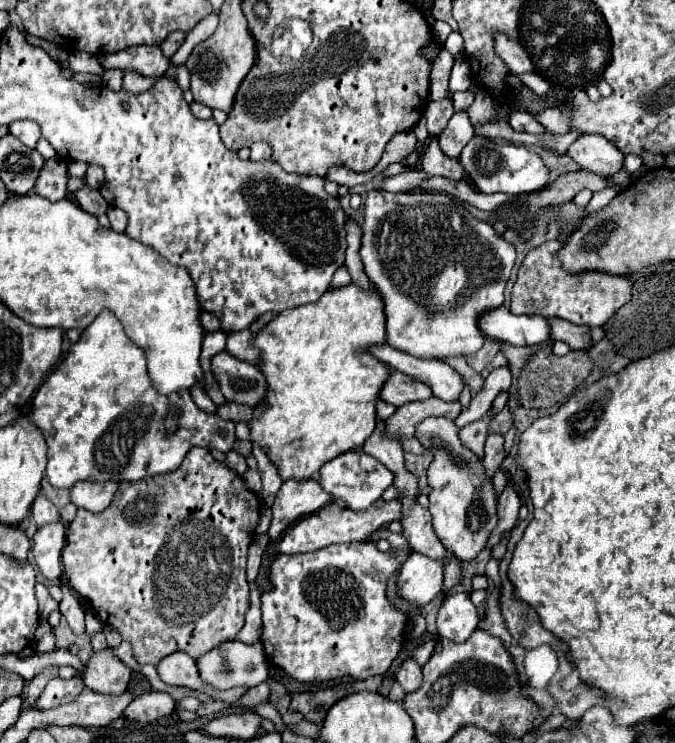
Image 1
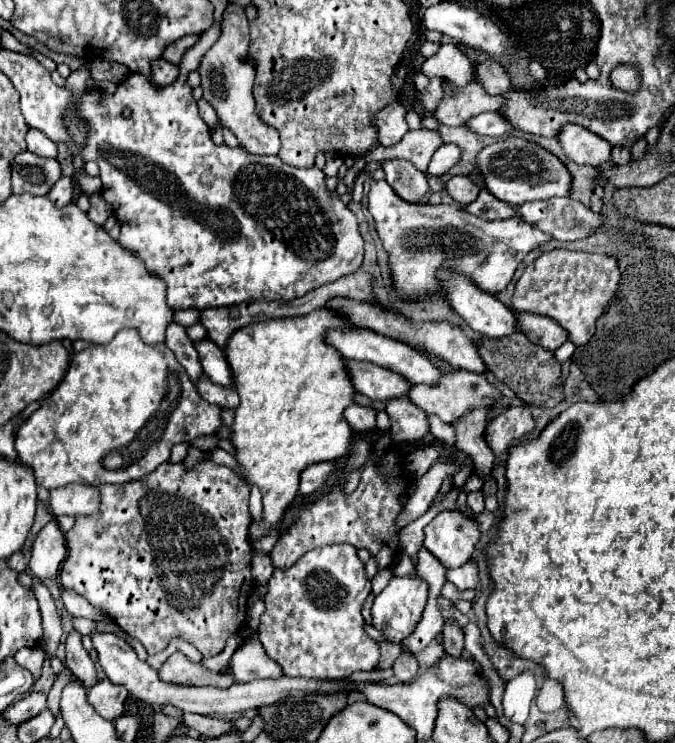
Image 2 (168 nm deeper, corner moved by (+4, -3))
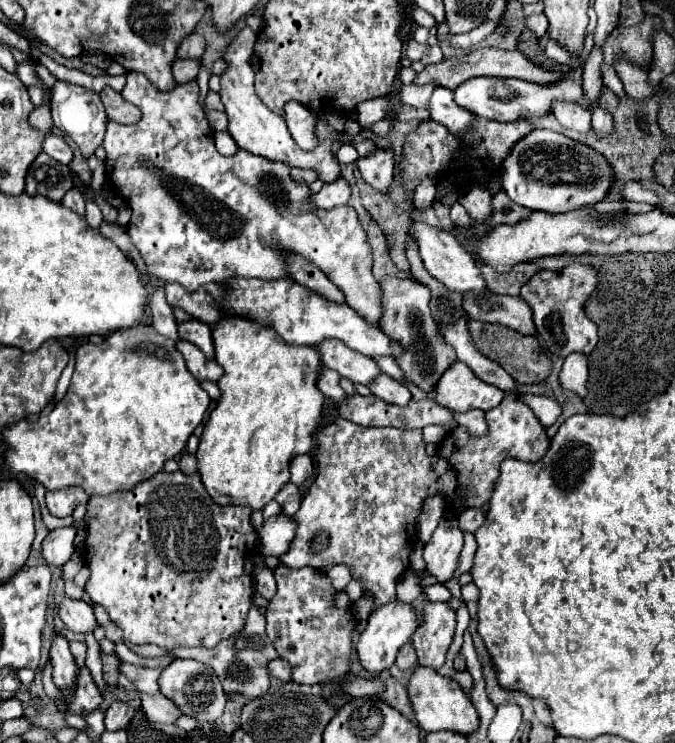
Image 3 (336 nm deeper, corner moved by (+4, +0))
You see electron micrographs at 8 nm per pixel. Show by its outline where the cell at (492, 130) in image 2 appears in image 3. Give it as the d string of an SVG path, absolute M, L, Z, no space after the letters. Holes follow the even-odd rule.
M443 87L435 89L431 103L429 103L429 115L431 115L431 121L441 123L453 135L461 135L465 131L471 131L473 123L477 119L475 113L471 113L455 103L451 89L443 89Z

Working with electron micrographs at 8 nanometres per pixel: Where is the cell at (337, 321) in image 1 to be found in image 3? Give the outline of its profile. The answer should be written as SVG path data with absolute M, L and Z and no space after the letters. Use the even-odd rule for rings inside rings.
M225 317L223 321L219 321L219 325L213 327L213 343L215 343L215 361L225 369L225 375L219 379L219 389L221 389L221 399L217 403L217 407L211 411L211 417L205 425L205 431L201 435L201 445L199 445L199 451L197 451L197 461L199 461L199 475L203 479L203 485L207 487L209 495L213 495L213 499L217 503L243 503L243 505L249 505L251 509L263 509L279 491L285 483L289 483L289 463L291 457L295 455L303 455L303 453L311 453L313 447L315 447L315 433L317 429L321 427L321 419L323 419L323 405L325 405L325 395L319 391L317 387L317 381L319 381L319 375L321 375L321 355L319 355L319 349L317 347L311 347L311 345L289 345L285 343L277 333L275 329L271 327L265 327L257 321L251 321L251 319L245 319L245 317Z

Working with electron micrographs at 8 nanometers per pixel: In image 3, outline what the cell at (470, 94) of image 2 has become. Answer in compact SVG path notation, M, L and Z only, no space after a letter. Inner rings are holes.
M401 85L399 87L399 93L401 93L401 99L405 105L411 105L411 107L417 107L417 109L429 109L429 99L433 95L433 91L437 89L439 85Z

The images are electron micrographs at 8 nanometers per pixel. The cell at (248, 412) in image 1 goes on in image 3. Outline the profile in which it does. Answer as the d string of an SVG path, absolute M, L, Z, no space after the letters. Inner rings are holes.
M177 341L177 349L183 353L187 369L197 381L213 381L213 383L217 383L221 379L223 369L215 361L207 361L203 357L203 353L199 353L199 349L195 349L195 345L191 345L187 341ZM211 363L213 363L213 369L211 369Z

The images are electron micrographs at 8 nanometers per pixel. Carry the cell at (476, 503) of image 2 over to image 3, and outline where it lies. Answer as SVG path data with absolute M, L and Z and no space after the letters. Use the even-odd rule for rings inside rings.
M469 507L463 515L459 515L459 527L463 531L469 531L469 533L475 533L485 521L485 513L483 509L477 509L477 507Z

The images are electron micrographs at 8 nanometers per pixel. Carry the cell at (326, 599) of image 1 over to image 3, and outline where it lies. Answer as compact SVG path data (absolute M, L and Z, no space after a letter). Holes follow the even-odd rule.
M279 565L275 569L275 581L277 581L277 593L267 607L267 637L271 639L279 657L291 665L293 681L313 685L325 679L339 679L351 673L351 653L353 653L351 633L355 629L355 619L351 611L335 607L337 591L331 579L327 577L327 573L313 567L291 569L291 567Z

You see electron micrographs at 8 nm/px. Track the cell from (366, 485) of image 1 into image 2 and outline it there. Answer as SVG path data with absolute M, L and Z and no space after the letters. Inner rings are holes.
M319 462L319 464L307 466L301 472L299 492L301 494L313 494L313 492L317 492L327 482L331 472L333 472L333 462Z

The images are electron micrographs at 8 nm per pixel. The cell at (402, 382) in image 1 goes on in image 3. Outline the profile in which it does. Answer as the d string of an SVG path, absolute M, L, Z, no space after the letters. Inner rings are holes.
M323 341L323 345L319 345L319 353L325 367L335 369L351 383L369 385L377 375L381 375L381 369L375 361L347 349L347 345L341 341Z

